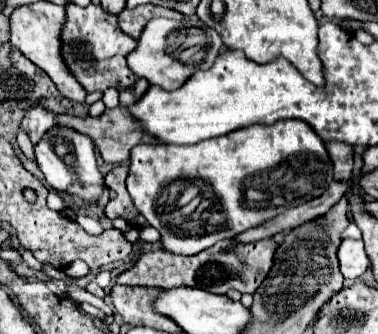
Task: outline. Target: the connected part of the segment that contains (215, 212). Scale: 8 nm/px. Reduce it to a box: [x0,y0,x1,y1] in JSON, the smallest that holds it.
[126,119,332,255]

